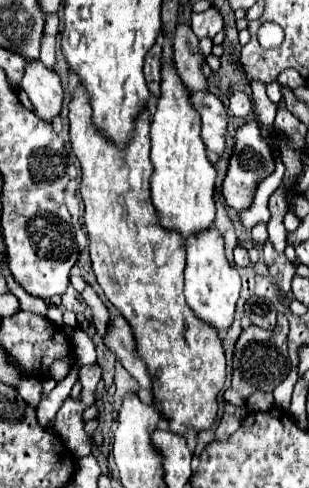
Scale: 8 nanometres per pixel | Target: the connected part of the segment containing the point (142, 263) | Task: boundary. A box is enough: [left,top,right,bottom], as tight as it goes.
[70,84,226,436]

